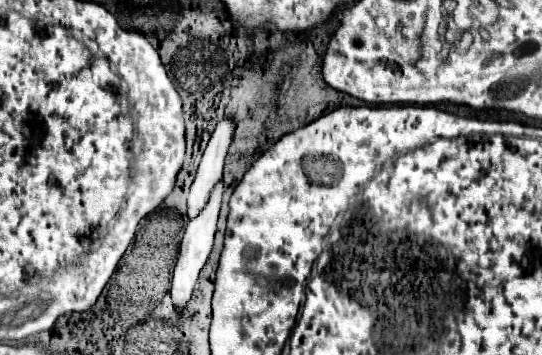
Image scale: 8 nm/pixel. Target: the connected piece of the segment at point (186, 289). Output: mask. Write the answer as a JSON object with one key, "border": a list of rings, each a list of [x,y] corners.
{"border":[[[220,182],[218,188],[214,188],[214,192],[210,194],[210,200],[208,200],[206,208],[200,212],[200,216],[188,222],[186,232],[184,232],[184,238],[182,238],[182,242],[180,242],[178,260],[176,260],[176,266],[174,266],[172,288],[170,288],[174,308],[176,308],[176,312],[178,312],[180,316],[182,316],[182,312],[184,312],[184,308],[188,306],[188,302],[190,302],[190,296],[192,296],[194,284],[196,284],[196,280],[198,280],[198,274],[200,274],[202,266],[206,264],[208,254],[210,254],[210,250],[212,250],[212,242],[214,242],[214,234],[216,234],[216,220],[218,220],[220,202],[222,202],[222,192],[224,192],[224,184]]]}

